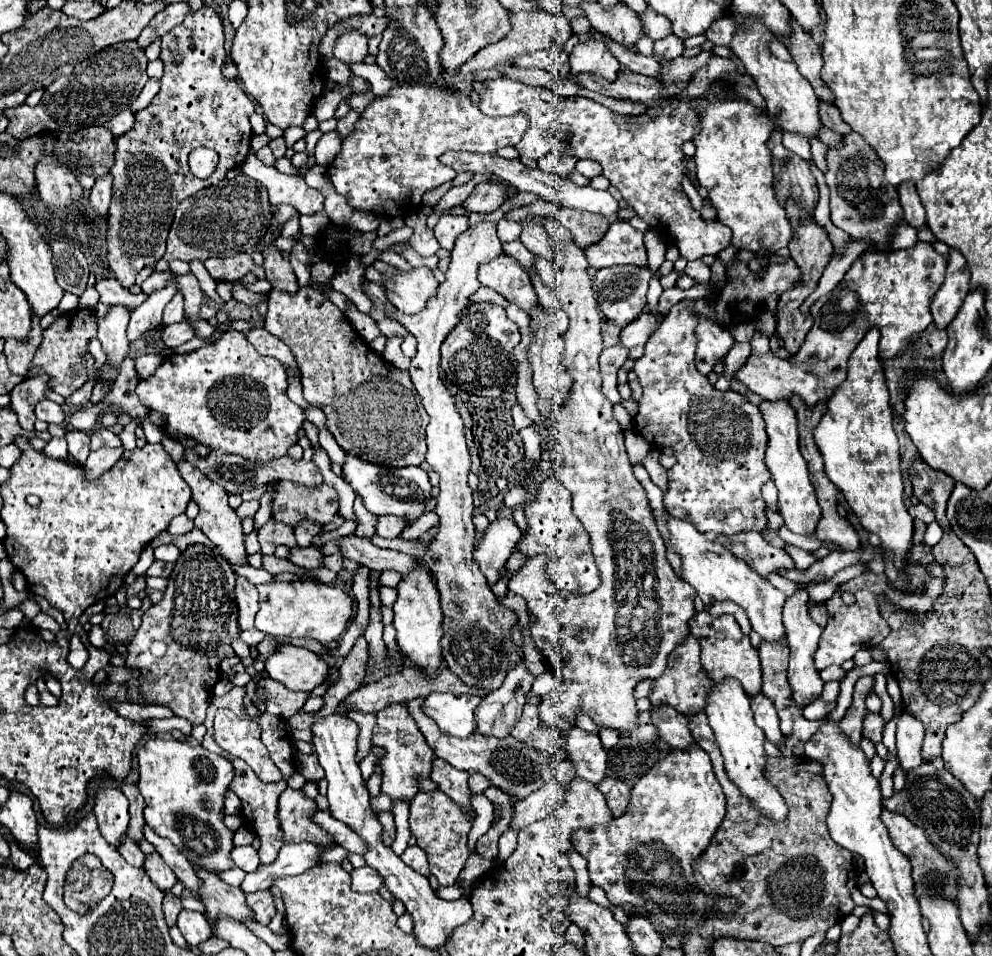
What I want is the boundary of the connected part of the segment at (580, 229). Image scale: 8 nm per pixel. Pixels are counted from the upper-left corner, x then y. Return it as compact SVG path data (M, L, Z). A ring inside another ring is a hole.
M561 208L557 218L565 228L571 230L575 244L581 248L601 240L601 236L609 228L609 218L599 214L585 214L585 212L573 214L573 208Z

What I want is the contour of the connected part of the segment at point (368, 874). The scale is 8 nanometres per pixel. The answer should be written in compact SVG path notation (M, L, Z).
M363 866L351 872L351 886L357 892L379 892L385 888L385 880L377 874L377 870Z

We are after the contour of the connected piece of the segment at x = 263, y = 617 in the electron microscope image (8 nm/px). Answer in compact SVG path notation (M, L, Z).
M271 582L257 586L259 614L255 628L269 636L311 636L319 642L335 642L347 628L353 614L353 598L339 586L313 582Z

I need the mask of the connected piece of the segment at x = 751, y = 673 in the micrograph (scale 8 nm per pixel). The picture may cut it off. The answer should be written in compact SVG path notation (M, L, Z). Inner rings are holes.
M707 610L697 612L689 620L689 630L691 630L691 634L701 644L701 666L703 666L703 670L709 674L709 678L715 684L717 682L721 684L727 678L737 678L741 682L743 690L749 696L761 694L761 664L759 664L759 654L751 646L749 636L745 636L741 632L739 624L735 622L735 618L731 614L723 614L723 616L715 618Z

